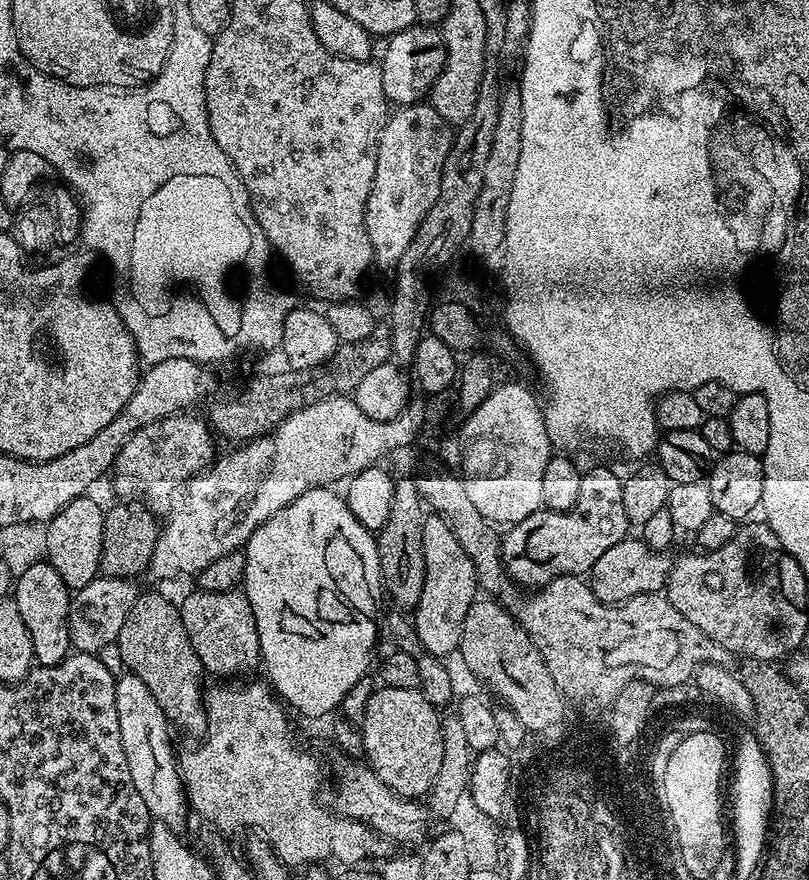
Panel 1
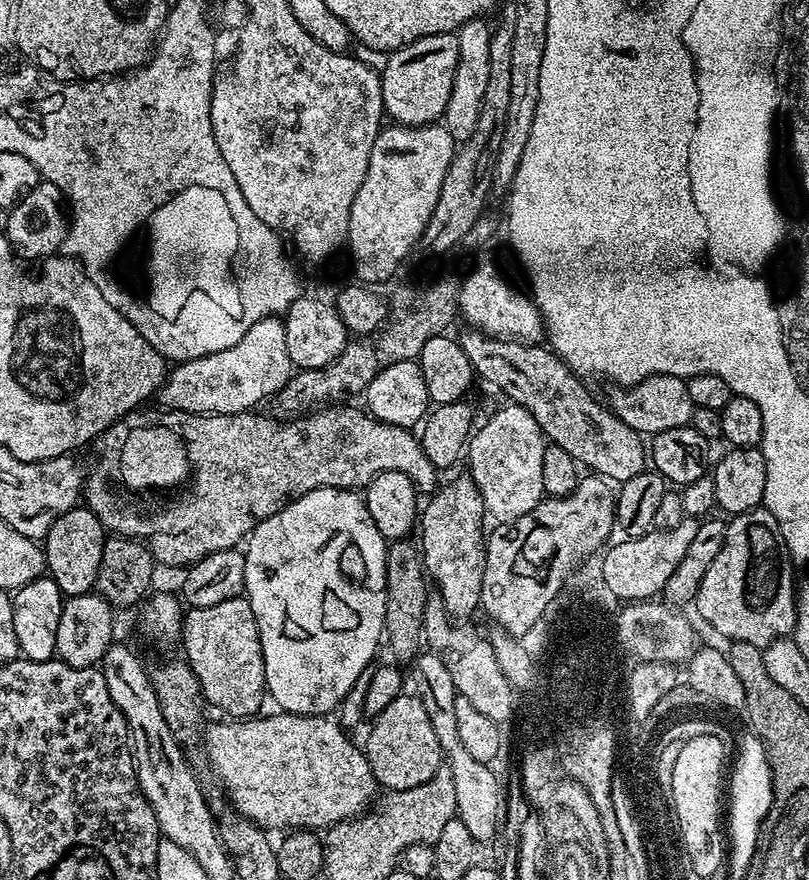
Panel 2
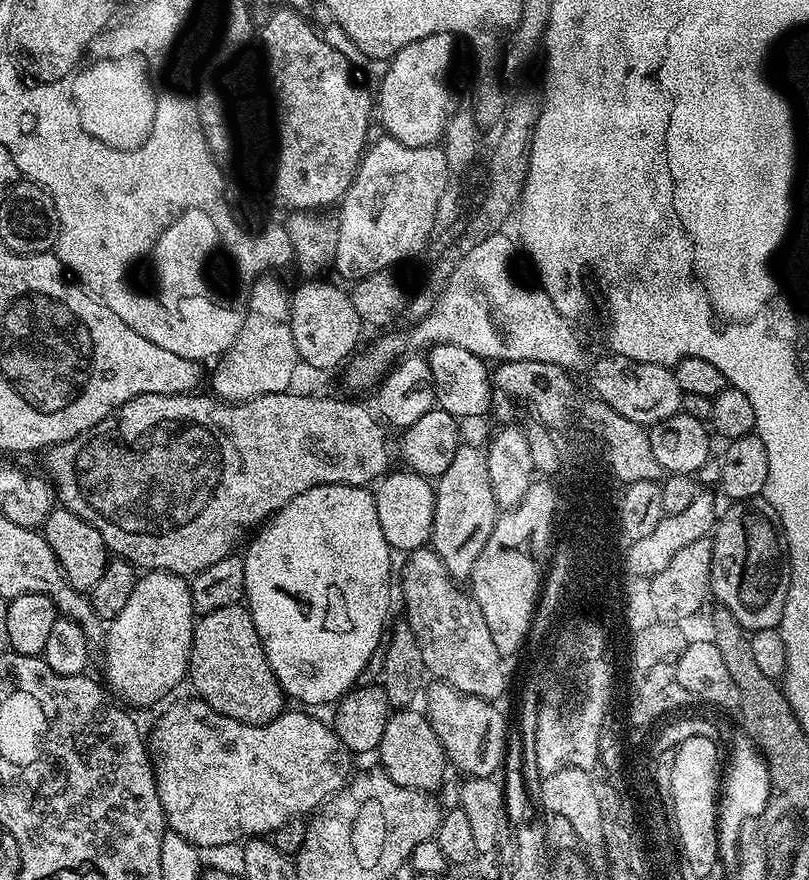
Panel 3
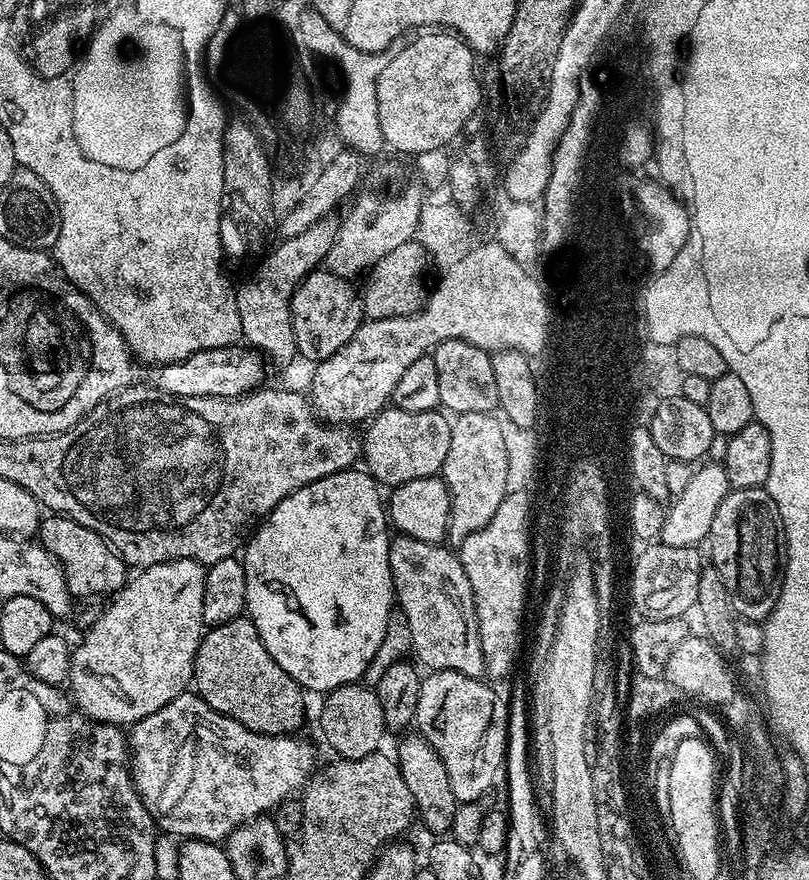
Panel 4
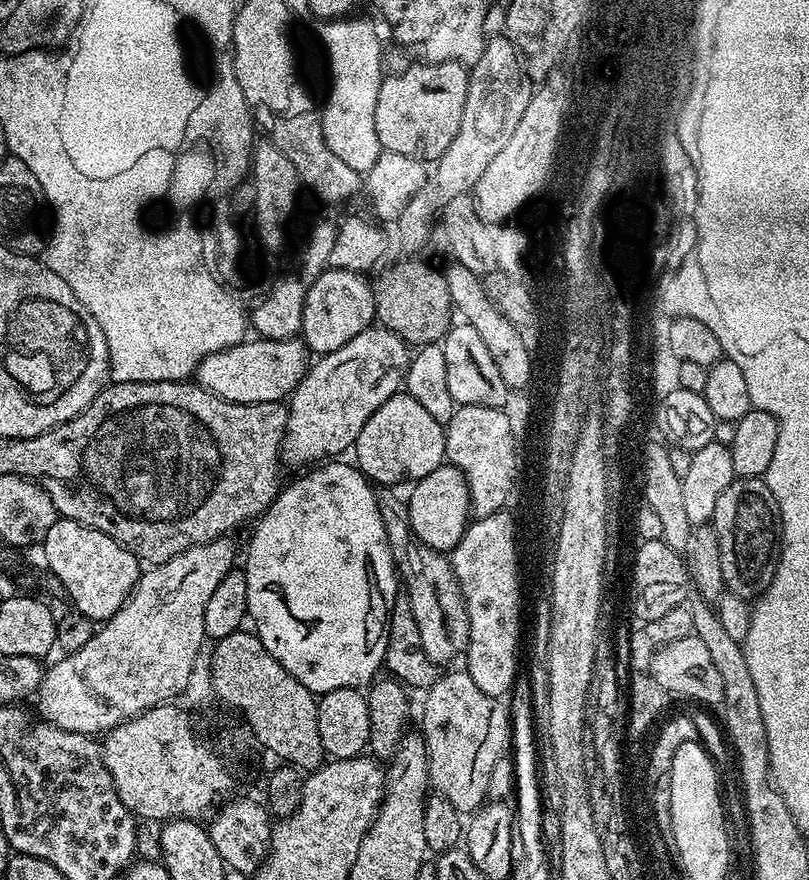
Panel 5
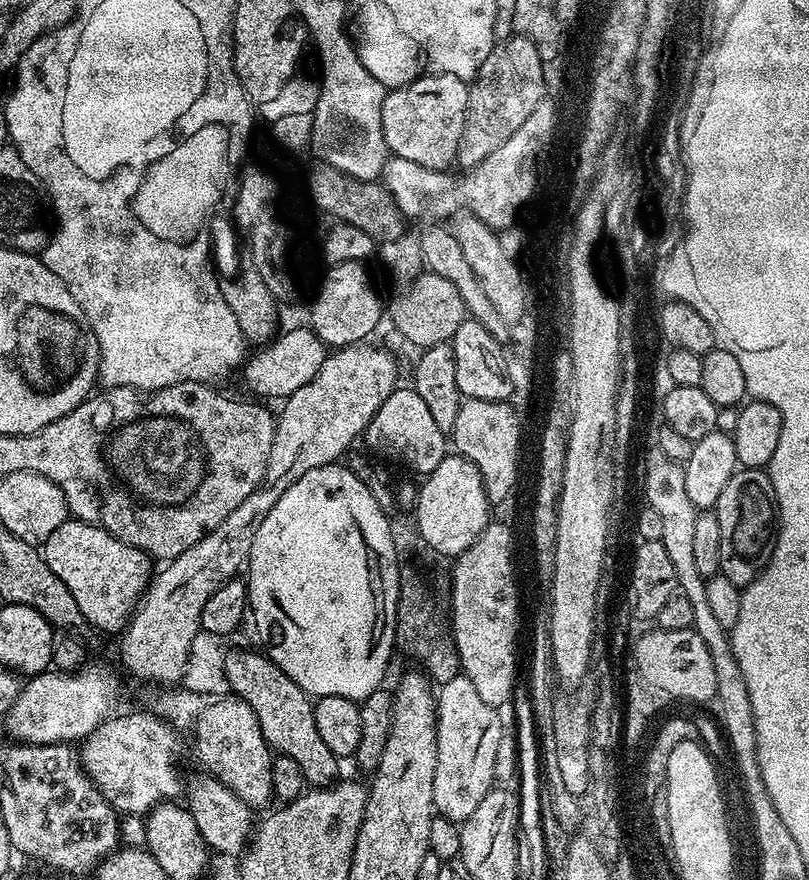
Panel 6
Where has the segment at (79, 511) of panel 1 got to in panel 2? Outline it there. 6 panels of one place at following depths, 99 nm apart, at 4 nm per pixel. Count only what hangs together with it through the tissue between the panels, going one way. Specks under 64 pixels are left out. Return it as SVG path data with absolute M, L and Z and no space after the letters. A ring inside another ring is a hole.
M86 506L71 508L69 512L62 514L62 518L58 518L58 522L54 522L54 526L50 526L42 541L46 572L65 597L87 596L95 589L105 539L104 528Z

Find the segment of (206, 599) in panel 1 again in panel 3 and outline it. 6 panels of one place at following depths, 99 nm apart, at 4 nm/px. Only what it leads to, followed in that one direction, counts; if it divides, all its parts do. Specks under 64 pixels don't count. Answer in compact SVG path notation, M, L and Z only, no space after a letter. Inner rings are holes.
M243 603L235 604L234 606L222 606L222 610L210 610L210 614L200 616L199 619L195 621L192 629L192 649L190 650L187 679L190 681L190 684L192 680L193 686L196 687L195 695L199 697L199 699L206 701L206 703L209 704L215 712L222 714L226 718L240 720L244 724L268 724L274 718L278 718L281 712L285 711L286 708L286 704L284 704L286 703L286 697L282 690L282 686L278 682L278 678L274 674L274 670L266 658L264 647L260 641L260 635L254 626L254 618L250 613L248 613L248 609Z

